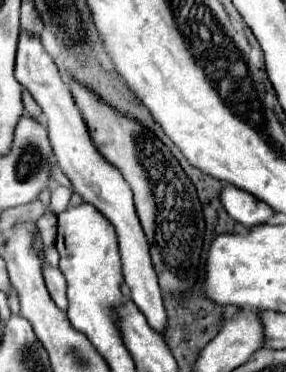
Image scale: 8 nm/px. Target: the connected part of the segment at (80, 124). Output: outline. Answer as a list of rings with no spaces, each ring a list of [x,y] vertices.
[[[26,32],[20,34],[18,54],[16,54],[16,80],[40,104],[44,118],[46,118],[46,124],[48,124],[50,144],[52,144],[54,154],[58,158],[58,166],[70,178],[74,192],[80,194],[86,202],[94,204],[114,224],[116,234],[118,234],[120,256],[122,256],[122,274],[124,274],[124,282],[130,286],[130,292],[132,292],[130,296],[132,296],[134,304],[146,316],[148,324],[154,330],[162,332],[164,326],[166,326],[162,292],[160,292],[160,286],[158,286],[158,280],[156,280],[154,266],[150,262],[146,236],[142,232],[142,226],[140,226],[136,210],[134,210],[132,190],[130,190],[128,182],[122,178],[120,170],[116,166],[112,166],[110,162],[106,162],[106,158],[102,158],[102,154],[94,146],[90,132],[88,132],[88,126],[82,120],[82,114],[80,114],[76,102],[74,102],[70,90],[66,88],[66,84],[62,82],[62,78],[58,74],[58,66],[54,64],[54,60],[46,52],[46,48],[42,46],[38,36],[32,36],[32,34],[26,34]]]

